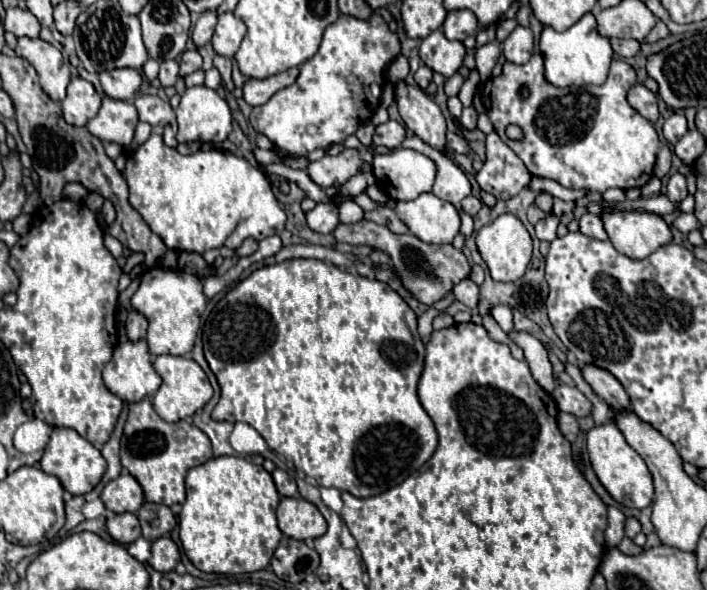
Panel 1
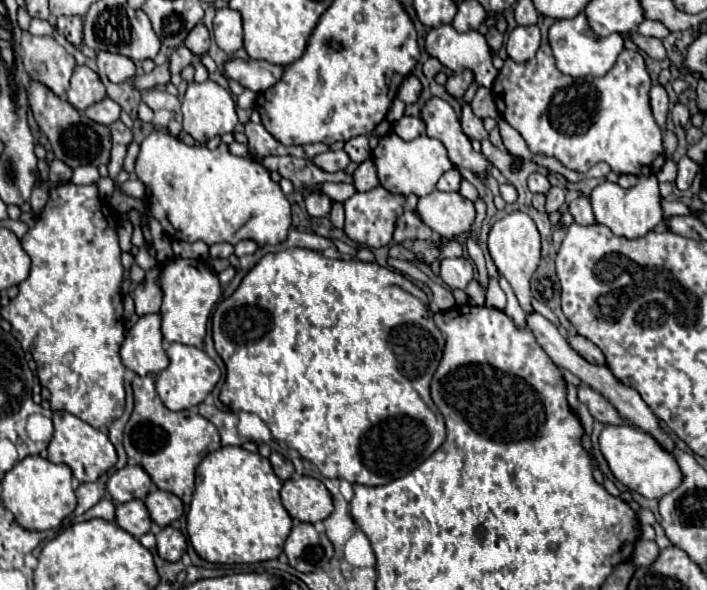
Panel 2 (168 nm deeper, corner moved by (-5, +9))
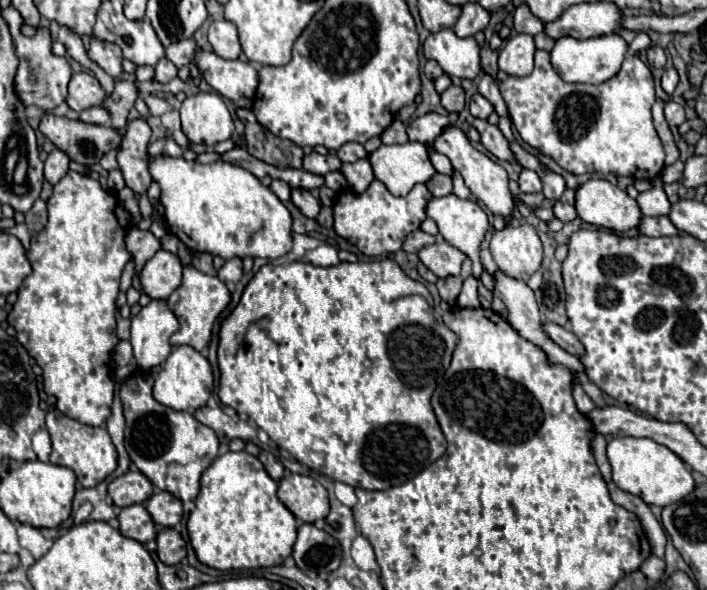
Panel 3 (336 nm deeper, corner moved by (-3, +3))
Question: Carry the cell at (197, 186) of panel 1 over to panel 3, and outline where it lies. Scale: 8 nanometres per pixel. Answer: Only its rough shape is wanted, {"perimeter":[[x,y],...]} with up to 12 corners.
{"perimeter":[[158,156],[164,218],[192,252],[278,258],[292,216],[248,170]]}

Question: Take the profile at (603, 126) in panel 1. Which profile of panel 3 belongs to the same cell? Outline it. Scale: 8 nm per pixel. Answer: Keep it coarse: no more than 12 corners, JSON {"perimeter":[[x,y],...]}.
{"perimeter":[[538,50],[500,82],[524,142],[572,174],[654,180],[650,68],[568,84]]}

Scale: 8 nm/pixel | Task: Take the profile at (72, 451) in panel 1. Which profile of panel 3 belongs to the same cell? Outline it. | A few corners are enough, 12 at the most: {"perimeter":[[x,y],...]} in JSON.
{"perimeter":[[46,414],[50,462],[84,488],[116,470],[104,426]]}

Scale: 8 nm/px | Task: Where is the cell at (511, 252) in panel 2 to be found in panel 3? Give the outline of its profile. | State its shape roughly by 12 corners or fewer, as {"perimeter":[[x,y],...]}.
{"perimeter":[[530,224],[492,234],[498,268],[528,282],[542,264],[542,242]]}

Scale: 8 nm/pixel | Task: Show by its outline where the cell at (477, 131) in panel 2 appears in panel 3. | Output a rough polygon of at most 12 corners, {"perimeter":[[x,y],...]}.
{"perimeter":[[474,120],[482,144],[498,160],[514,160],[508,140],[488,120]]}

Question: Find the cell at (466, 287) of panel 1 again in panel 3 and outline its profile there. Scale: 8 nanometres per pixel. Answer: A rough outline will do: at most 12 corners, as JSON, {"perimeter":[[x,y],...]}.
{"perimeter":[[444,238],[418,258],[438,278],[458,276],[466,256]]}

